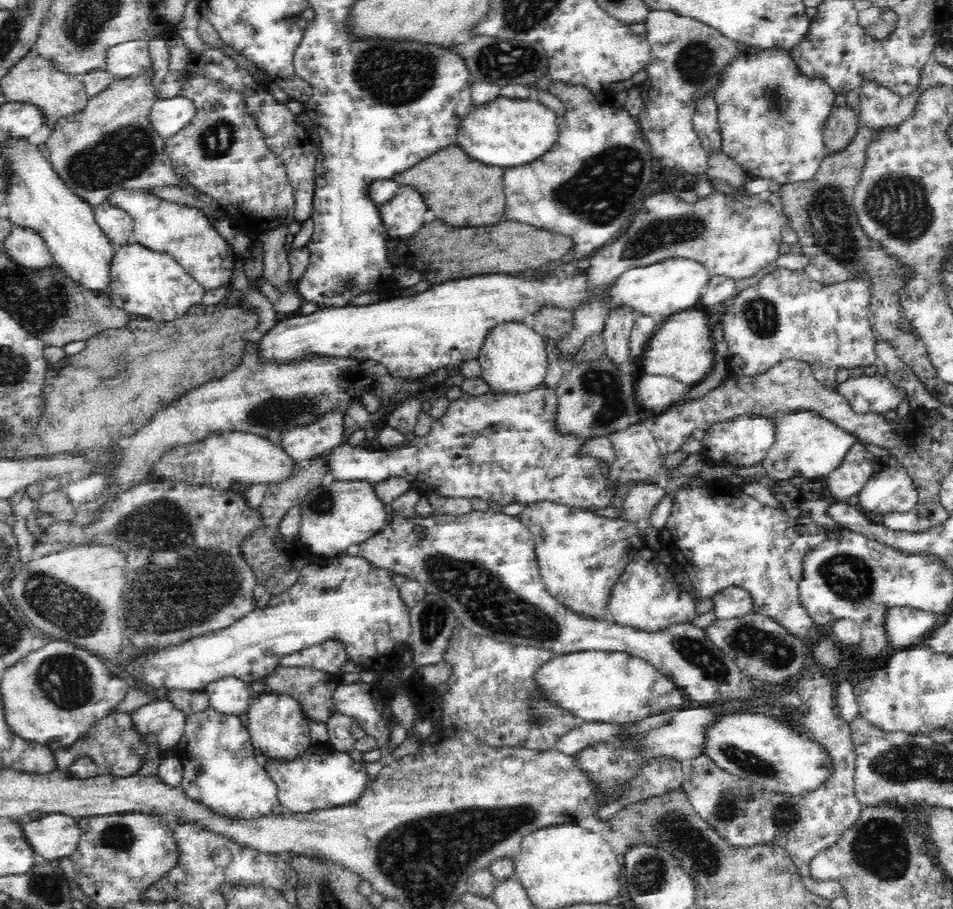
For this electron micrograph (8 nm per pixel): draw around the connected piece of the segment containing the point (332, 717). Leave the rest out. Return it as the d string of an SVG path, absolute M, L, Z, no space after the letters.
M336 711L334 714L330 714L325 724L328 743L335 751L350 752L350 747L360 736L364 735L354 719L342 712Z

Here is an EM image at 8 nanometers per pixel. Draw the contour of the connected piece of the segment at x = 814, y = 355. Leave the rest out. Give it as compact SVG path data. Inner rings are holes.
M776 268L774 272L762 276L756 284L742 288L732 296L732 304L725 311L714 316L721 322L724 341L730 352L727 366L731 374L754 376L770 370L784 359L796 359L808 363L814 369L816 378L828 386L836 386L836 376L840 370L866 368L876 362L876 340L872 337L867 319L869 292L865 282L840 282L824 284L809 280L803 270Z

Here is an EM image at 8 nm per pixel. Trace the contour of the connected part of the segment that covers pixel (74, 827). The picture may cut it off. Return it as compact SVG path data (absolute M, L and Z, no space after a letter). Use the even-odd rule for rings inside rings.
M48 811L38 820L26 819L23 828L34 850L51 862L73 853L82 834L77 819L63 811Z

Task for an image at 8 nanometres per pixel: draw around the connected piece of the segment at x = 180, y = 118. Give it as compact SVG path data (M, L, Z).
M181 93L172 98L157 99L152 107L151 121L160 135L169 139L186 128L196 112L196 101Z

